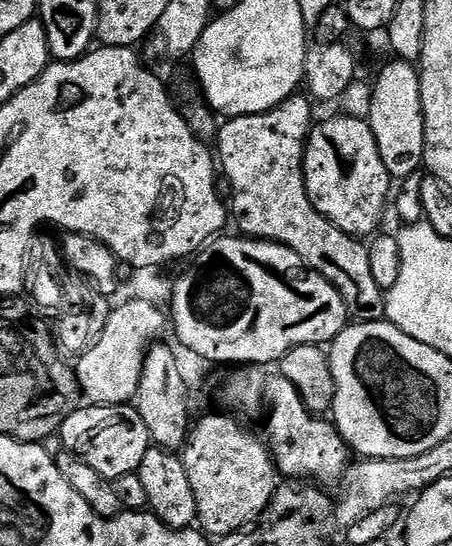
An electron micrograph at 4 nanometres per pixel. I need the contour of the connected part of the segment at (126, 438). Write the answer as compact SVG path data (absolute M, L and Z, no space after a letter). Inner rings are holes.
M85 404L75 409L58 430L58 438L67 452L74 454L82 463L94 467L98 475L117 481L122 475L137 472L152 445L150 431L146 431L146 423L142 423L142 415L138 415L135 404L127 405L93 405Z

